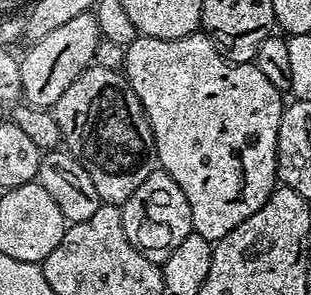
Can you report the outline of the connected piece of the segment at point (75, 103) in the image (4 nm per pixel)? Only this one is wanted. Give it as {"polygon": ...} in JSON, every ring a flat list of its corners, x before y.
{"polygon":[[94,65,88,67,80,73,77,81,73,81,73,85,69,85,69,89,65,89,65,93,61,93,61,97,55,102,53,114,60,126,62,146,78,159,85,173,93,177,93,186,97,188,104,204,122,205,126,199,133,197,137,185,142,185,145,177,157,170,153,129,137,93,133,93,127,83,126,74]]}

